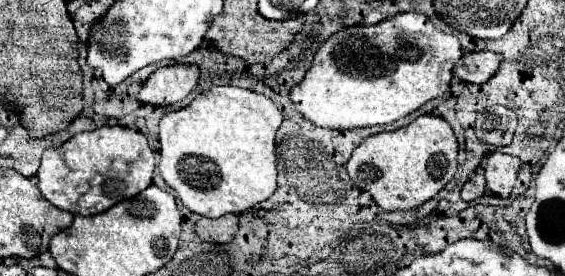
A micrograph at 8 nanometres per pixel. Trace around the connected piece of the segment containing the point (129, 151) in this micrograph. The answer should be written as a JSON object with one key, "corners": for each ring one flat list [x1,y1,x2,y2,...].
{"corners":[[114,124,78,132,60,146,46,148,36,174,42,196,60,210,92,216,132,198,152,184,154,154,142,132]]}

